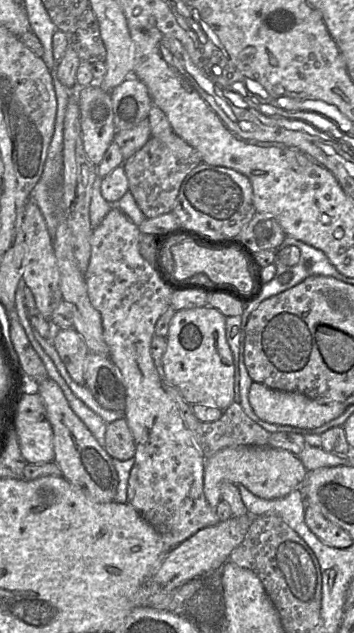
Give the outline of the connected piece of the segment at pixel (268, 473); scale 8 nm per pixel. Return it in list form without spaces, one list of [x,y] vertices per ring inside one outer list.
[[[235,446],[218,451],[207,458],[204,465],[204,495],[210,507],[216,509],[221,499],[222,482],[242,484],[255,496],[273,500],[285,497],[299,488],[307,476],[307,470],[293,453],[271,446]]]

